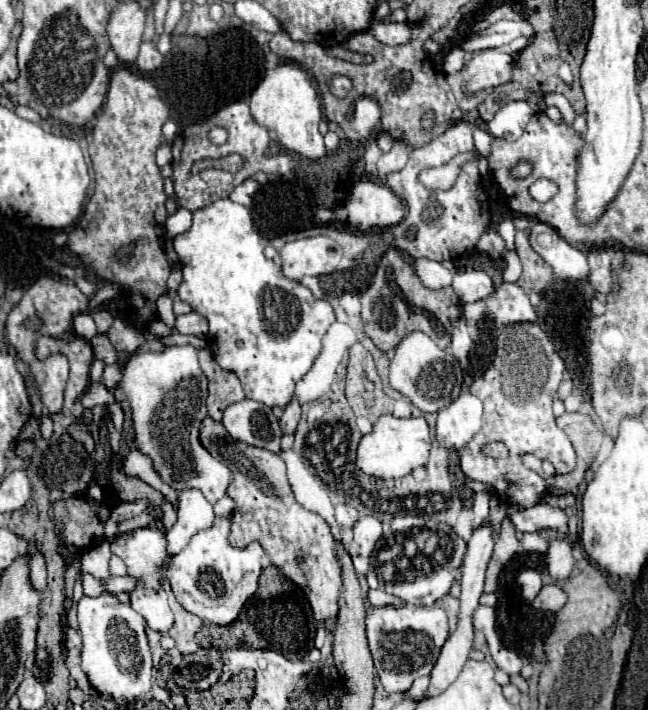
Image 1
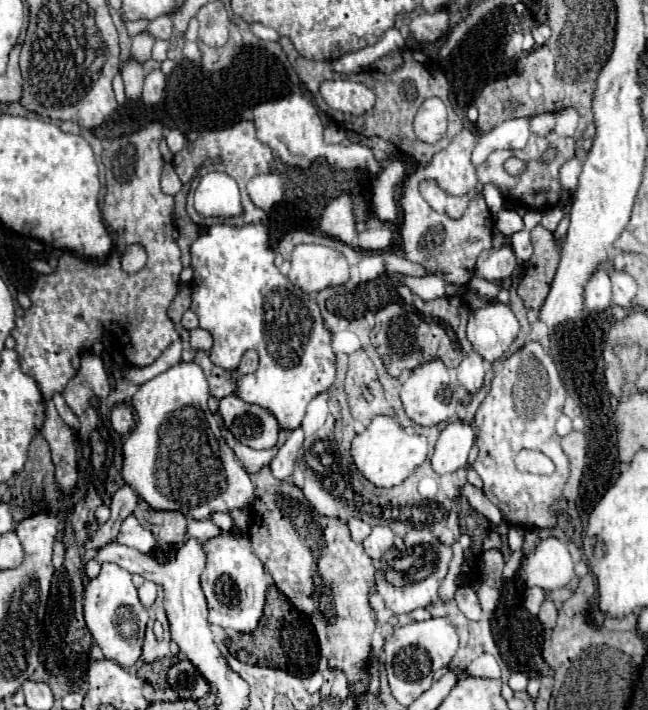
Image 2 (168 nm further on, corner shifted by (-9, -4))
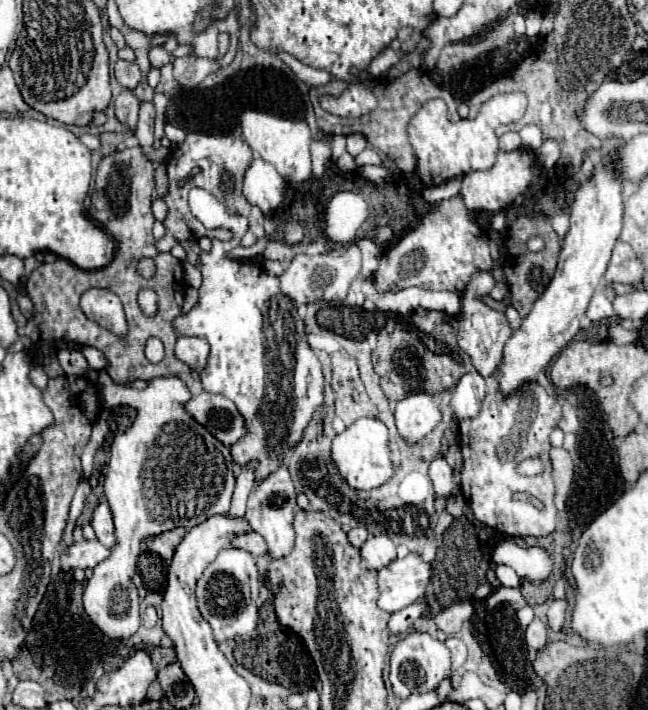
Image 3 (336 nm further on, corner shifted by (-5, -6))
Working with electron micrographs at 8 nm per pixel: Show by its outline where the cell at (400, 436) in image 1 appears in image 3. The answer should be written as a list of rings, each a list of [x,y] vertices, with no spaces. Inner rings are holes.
[[[358,419],[344,433],[336,435],[336,439],[332,441],[332,459],[348,485],[360,491],[376,489],[394,477],[394,465],[390,461],[388,449],[388,427],[380,419]]]

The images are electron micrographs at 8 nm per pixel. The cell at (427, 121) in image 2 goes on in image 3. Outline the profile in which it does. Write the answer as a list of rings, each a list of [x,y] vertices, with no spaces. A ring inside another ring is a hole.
[[[500,93],[488,99],[476,119],[466,119],[466,133],[462,125],[446,119],[446,103],[442,99],[426,101],[408,123],[408,137],[418,157],[418,175],[426,185],[438,185],[446,179],[466,175],[470,171],[484,171],[494,165],[498,153],[496,127],[502,123],[514,123],[524,117],[526,95],[524,93]]]

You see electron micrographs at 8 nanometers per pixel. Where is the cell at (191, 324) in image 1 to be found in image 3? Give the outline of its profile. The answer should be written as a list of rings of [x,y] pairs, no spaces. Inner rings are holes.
[[[180,335],[176,341],[176,357],[186,363],[190,369],[202,371],[208,359],[208,343],[198,337]]]

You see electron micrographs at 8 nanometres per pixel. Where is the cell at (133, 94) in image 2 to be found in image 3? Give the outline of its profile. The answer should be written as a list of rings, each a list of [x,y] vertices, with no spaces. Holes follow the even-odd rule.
[[[124,89],[118,97],[116,97],[116,117],[122,121],[122,125],[126,125],[128,129],[136,127],[136,119],[138,119],[138,99],[134,95],[132,89]]]

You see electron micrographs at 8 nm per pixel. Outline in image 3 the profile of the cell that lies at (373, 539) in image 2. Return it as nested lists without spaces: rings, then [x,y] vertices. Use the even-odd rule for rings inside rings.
[[[370,535],[362,545],[362,567],[382,569],[386,563],[396,559],[396,547],[388,535]]]

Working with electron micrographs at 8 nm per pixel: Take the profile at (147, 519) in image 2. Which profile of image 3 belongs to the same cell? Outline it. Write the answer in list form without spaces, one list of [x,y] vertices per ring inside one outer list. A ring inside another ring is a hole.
[[[176,527],[176,529],[172,529],[172,531],[164,531],[164,533],[160,533],[160,535],[150,537],[150,539],[146,541],[146,547],[148,547],[148,551],[158,553],[158,555],[164,557],[164,559],[172,559],[174,549],[176,549],[178,543],[182,541],[182,535],[184,535],[184,533],[186,533],[184,527]]]

